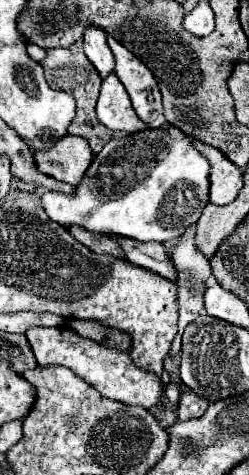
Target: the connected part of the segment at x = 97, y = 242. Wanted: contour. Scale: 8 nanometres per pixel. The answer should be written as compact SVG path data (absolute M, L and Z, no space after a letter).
M71 225L71 227L69 227L69 233L71 233L77 241L81 241L85 247L93 249L95 253L109 253L109 255L113 255L113 257L123 257L123 251L121 251L121 247L117 245L117 241L109 239L107 235L91 233L91 231L87 231L87 229L81 229L79 225Z

